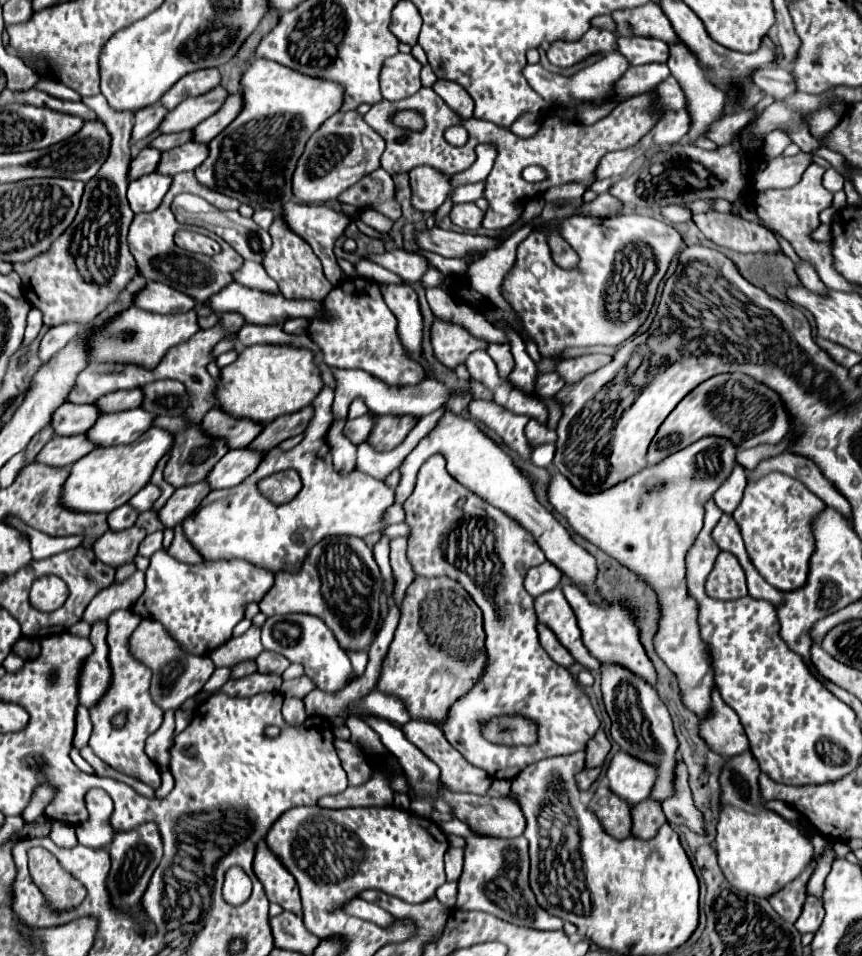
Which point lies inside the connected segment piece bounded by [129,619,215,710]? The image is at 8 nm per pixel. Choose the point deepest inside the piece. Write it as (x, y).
(177, 675)

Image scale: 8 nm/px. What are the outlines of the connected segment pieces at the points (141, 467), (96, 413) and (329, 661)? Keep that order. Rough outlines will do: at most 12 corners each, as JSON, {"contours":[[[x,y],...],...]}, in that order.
{"contours":[[[173,436],[103,446],[71,466],[61,504],[109,514],[149,484]],[[63,404],[53,414],[59,436],[83,434],[101,416],[93,404]],[[271,616],[263,648],[299,662],[323,692],[353,672],[327,624]]]}

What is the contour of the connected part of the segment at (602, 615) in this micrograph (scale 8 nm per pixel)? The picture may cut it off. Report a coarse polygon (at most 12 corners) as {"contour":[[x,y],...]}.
{"contour":[[563,586],[585,648],[655,684],[627,608],[593,606]]}

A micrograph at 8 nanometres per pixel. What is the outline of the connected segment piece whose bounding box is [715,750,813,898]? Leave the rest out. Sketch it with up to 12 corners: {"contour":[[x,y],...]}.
{"contour":[[749,750],[723,764],[715,850],[737,890],[769,898],[813,846],[765,808]]}

